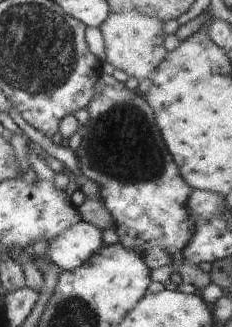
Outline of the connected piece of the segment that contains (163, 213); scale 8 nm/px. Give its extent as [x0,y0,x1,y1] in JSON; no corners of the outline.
[77,72,196,270]

